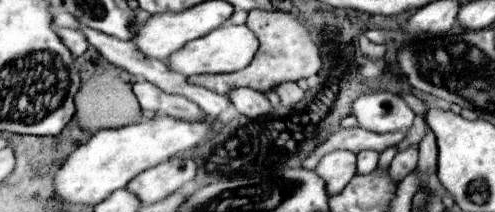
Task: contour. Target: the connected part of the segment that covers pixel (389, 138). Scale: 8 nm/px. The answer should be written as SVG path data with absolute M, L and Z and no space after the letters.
M342 128L328 136L326 142L322 142L306 160L302 160L302 166L308 170L314 170L320 158L334 150L350 150L350 152L362 152L362 150L376 150L384 152L388 146L394 146L402 142L402 132L390 132L390 134L376 134L368 132L364 128Z

